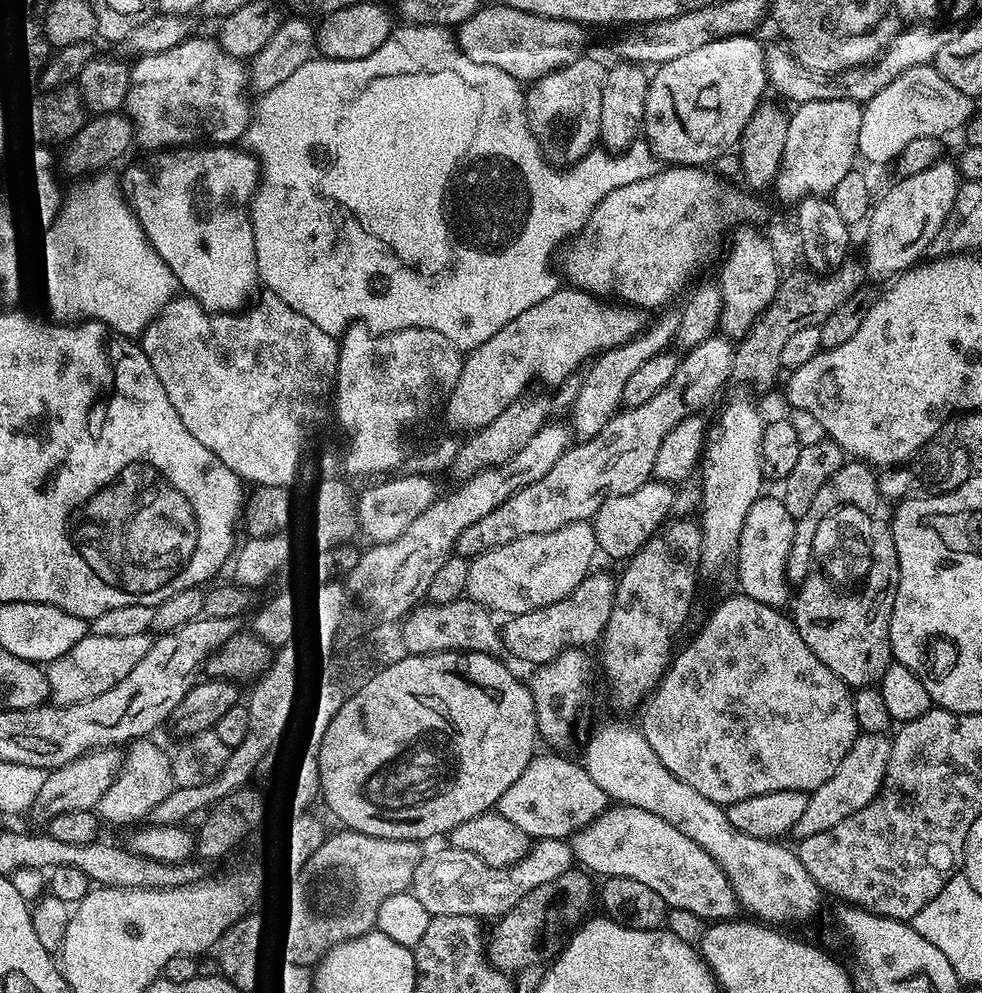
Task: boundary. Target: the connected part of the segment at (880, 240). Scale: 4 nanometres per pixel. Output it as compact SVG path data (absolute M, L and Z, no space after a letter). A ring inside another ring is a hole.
M947 158L937 160L936 164L921 170L919 174L899 177L893 188L884 192L884 197L873 203L866 221L868 242L864 248L864 265L872 277L893 279L913 267L927 253L934 242L934 234L942 230L942 222L954 206L954 198L962 183L960 169Z

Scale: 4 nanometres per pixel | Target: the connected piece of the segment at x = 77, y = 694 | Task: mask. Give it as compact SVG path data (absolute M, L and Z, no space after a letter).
M148 632L134 634L127 638L106 638L105 636L87 635L77 644L70 646L66 654L56 660L48 661L48 695L54 704L77 704L86 702L86 698L98 698L98 694L106 694L110 686L122 682L142 658L146 658L146 650L150 650L153 637Z

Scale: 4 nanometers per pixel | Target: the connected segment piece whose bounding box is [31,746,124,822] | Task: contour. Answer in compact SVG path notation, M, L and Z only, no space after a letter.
M119 747L94 748L91 752L83 752L66 762L60 768L51 769L42 782L42 790L38 790L38 798L33 802L31 811L41 816L41 821L47 822L58 814L67 812L82 812L92 810L99 805L102 794L114 782L117 772L124 763L124 752Z

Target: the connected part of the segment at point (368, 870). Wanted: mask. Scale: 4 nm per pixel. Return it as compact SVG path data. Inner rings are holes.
M340 830L337 836L336 833L329 835L324 845L316 852L316 876L314 868L314 875L302 899L287 905L289 908L288 921L284 924L283 959L290 963L316 966L333 948L357 940L359 936L365 936L367 932L373 931L382 902L391 895L402 894L412 888L414 872L426 856L420 848L423 847L415 840L378 838L351 830Z

